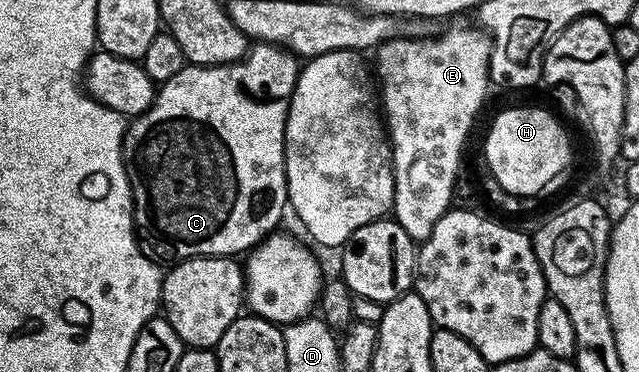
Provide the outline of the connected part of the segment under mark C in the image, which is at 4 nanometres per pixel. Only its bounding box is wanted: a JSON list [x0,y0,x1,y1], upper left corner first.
[122,42,300,261]

